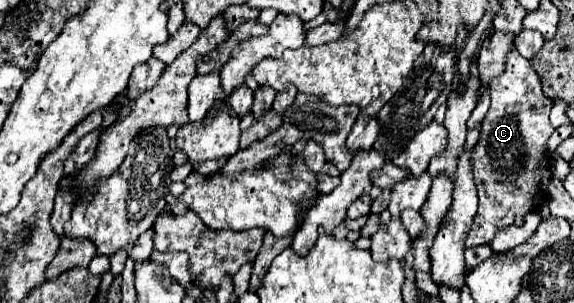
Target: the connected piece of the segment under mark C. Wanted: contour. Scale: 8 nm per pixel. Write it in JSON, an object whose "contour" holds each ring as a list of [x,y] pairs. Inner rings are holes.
{"contour":[[[512,50],[506,60],[506,72],[490,82],[490,110],[482,120],[480,140],[472,150],[472,172],[478,186],[478,212],[466,236],[466,248],[490,244],[498,230],[538,210],[548,196],[552,178],[550,154],[546,142],[554,132],[548,122],[552,100],[542,92],[540,78],[532,64]]]}

